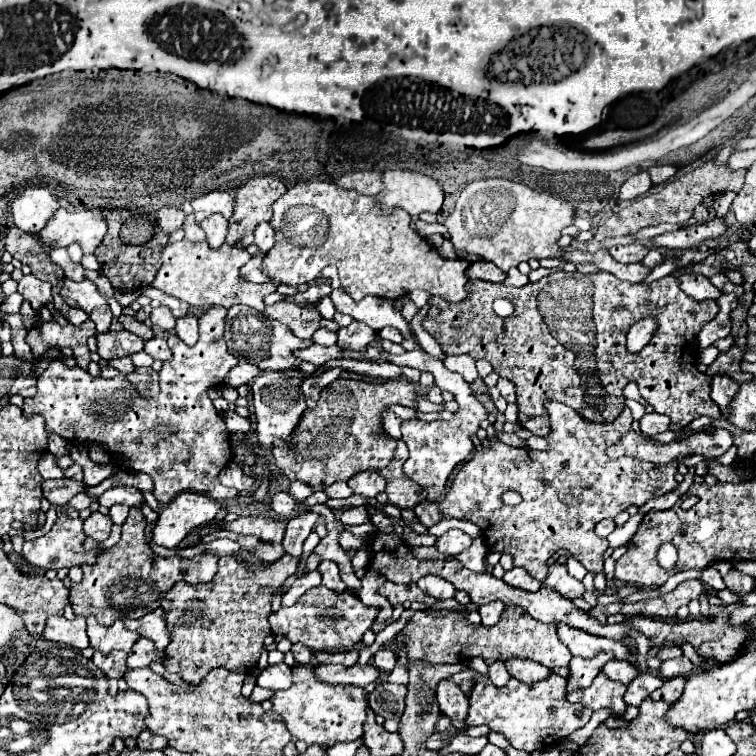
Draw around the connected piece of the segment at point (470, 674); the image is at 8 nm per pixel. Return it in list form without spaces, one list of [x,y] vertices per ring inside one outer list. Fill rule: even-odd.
[[[464,668],[464,670],[462,670],[462,672],[458,672],[456,676],[450,676],[448,680],[450,680],[450,682],[454,682],[454,684],[460,684],[462,680],[468,680],[468,682],[480,682],[480,680],[486,680],[486,676],[478,674],[476,670],[470,670],[470,668]]]

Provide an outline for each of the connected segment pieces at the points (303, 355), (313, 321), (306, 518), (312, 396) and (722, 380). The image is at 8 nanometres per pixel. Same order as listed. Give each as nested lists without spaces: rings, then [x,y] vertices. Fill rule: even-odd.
[[[314,344],[312,348],[306,348],[306,350],[296,352],[296,358],[306,360],[306,362],[312,362],[316,366],[322,366],[328,360],[344,358],[344,350],[338,348],[338,346],[318,346],[318,344]]]
[[[284,300],[284,302],[276,302],[272,306],[267,306],[264,314],[268,318],[276,318],[282,324],[286,324],[298,338],[312,338],[312,334],[320,328],[320,320],[322,316],[316,310],[310,308],[300,308],[298,304]]]
[[[310,510],[288,520],[286,534],[284,534],[284,540],[282,540],[282,546],[288,554],[292,554],[292,556],[302,554],[302,544],[308,538],[308,534],[312,532],[312,526],[316,524],[316,520],[318,520],[318,514],[312,514]]]
[[[335,367],[329,369],[328,372],[324,372],[324,374],[314,374],[314,376],[308,376],[304,380],[302,392],[306,396],[306,412],[316,408],[316,402],[318,402],[318,396],[322,392],[322,388],[340,377],[343,372],[344,370],[341,367]]]
[[[714,376],[712,380],[712,400],[720,406],[722,414],[728,418],[730,416],[730,402],[736,396],[738,388],[736,382],[728,376]]]

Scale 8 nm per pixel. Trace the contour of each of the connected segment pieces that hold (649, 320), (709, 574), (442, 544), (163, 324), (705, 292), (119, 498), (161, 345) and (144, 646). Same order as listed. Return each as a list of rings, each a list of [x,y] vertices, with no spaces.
[[[646,316],[646,318],[640,318],[638,322],[634,322],[630,326],[630,330],[626,332],[626,348],[628,348],[628,352],[632,352],[632,354],[640,352],[650,342],[656,328],[658,328],[658,322],[656,322],[654,316]]]
[[[704,568],[702,570],[702,580],[713,590],[720,591],[726,588],[720,572],[714,570],[714,568]]]
[[[448,530],[448,532],[444,532],[438,540],[436,540],[436,548],[438,548],[438,552],[442,552],[442,554],[448,554],[448,556],[454,556],[454,554],[460,554],[460,552],[464,552],[468,546],[472,544],[472,538],[466,534],[466,532],[462,532],[462,530]]]
[[[164,306],[154,308],[152,314],[150,314],[150,320],[152,320],[154,326],[158,326],[158,328],[162,328],[162,330],[172,330],[174,324],[176,324],[176,318],[174,318],[172,312],[166,310]]]
[[[686,272],[682,276],[678,276],[680,280],[680,288],[686,296],[694,298],[694,300],[716,300],[718,296],[722,296],[722,292],[718,288],[714,288],[710,284],[710,280],[702,274],[694,274],[694,272]]]
[[[116,486],[116,488],[110,488],[106,490],[98,502],[100,506],[106,506],[106,508],[112,508],[114,504],[126,504],[126,506],[140,506],[142,504],[142,494],[136,490],[136,488],[130,488],[130,486]]]
[[[152,338],[152,340],[148,340],[146,342],[146,346],[144,346],[144,352],[146,354],[150,354],[152,358],[156,358],[156,360],[170,360],[172,358],[172,352],[170,352],[170,348],[168,348],[168,344],[166,344],[166,340],[164,338]]]
[[[140,638],[134,648],[132,654],[128,656],[128,668],[144,668],[150,666],[152,662],[164,662],[166,654],[156,650],[154,644],[148,638]]]

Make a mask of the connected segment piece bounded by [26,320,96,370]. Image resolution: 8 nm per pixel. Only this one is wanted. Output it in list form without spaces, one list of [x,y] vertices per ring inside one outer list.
[[[86,320],[80,326],[72,324],[58,324],[58,322],[38,322],[26,336],[26,342],[32,348],[32,360],[40,360],[50,348],[72,348],[72,356],[76,360],[76,366],[82,370],[88,370],[90,364],[90,350],[86,346],[86,340],[96,334],[96,328],[92,320]]]

